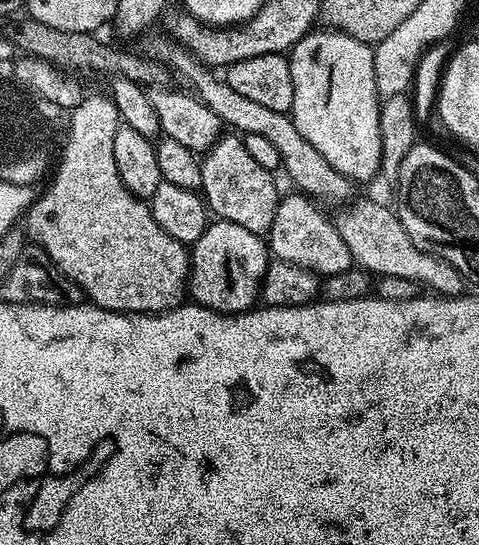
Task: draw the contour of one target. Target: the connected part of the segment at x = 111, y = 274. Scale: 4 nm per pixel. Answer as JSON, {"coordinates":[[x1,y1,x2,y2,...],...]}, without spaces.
{"coordinates":[[85,95,84,101,77,108,71,109,70,116,72,116,72,121,66,124,68,131,66,145,73,149,73,152,65,154,55,165,54,173,56,172,56,177,53,178,52,185,37,200,33,199,31,201,30,207,26,212,26,220,28,218,26,232,30,237,31,243,35,247,41,248,43,252,47,252,49,258,56,263,62,275,68,276,74,281,80,288,81,293,97,308,104,308,107,312,126,312,129,314,159,314,169,312,172,308,179,308,181,304,185,303,188,291,190,252,185,245,179,244,174,238,170,238,170,234,166,234,166,230,162,230,162,226,158,226,158,222,154,222,151,207,141,197,135,196,130,190,126,190,126,186,118,174,118,166,114,166,114,134,122,127,122,121,120,111,114,106,111,95]]}

